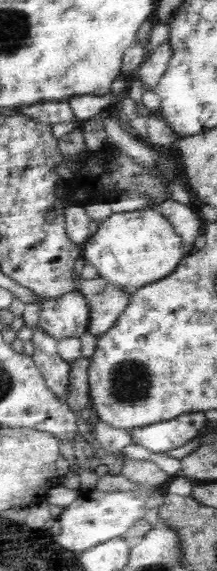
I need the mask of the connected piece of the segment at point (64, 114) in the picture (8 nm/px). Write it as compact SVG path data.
M68 100L64 101L38 101L34 105L22 105L16 107L24 116L31 117L34 121L54 125L62 121L71 121L72 123L82 123L74 116L72 105Z

